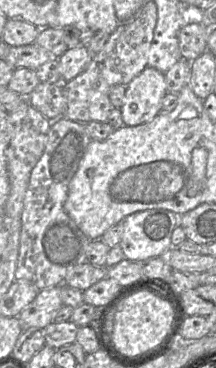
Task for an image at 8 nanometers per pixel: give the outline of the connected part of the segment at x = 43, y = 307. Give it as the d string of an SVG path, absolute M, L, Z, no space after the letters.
M53 286L39 290L35 299L18 315L24 329L44 329L55 319L63 306L61 286Z

